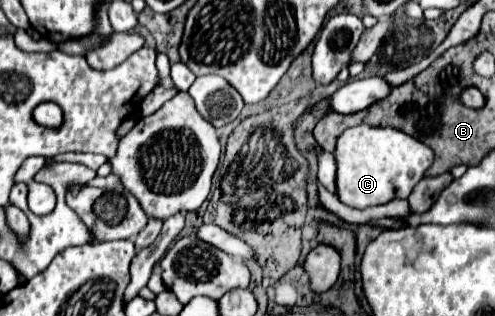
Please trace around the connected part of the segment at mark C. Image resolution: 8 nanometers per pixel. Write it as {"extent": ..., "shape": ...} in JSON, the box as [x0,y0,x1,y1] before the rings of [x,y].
{"extent":[335,125,433,209],"shape":[[[357,125],[339,135],[335,161],[335,185],[339,201],[355,209],[365,209],[371,205],[389,203],[395,197],[407,199],[411,189],[421,181],[423,173],[431,167],[433,151],[399,129]]]}

